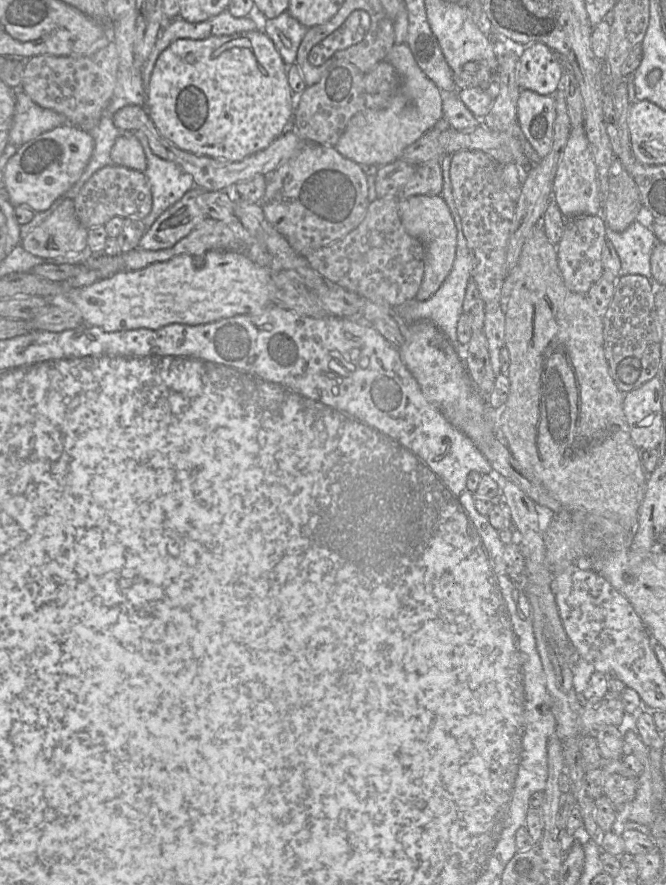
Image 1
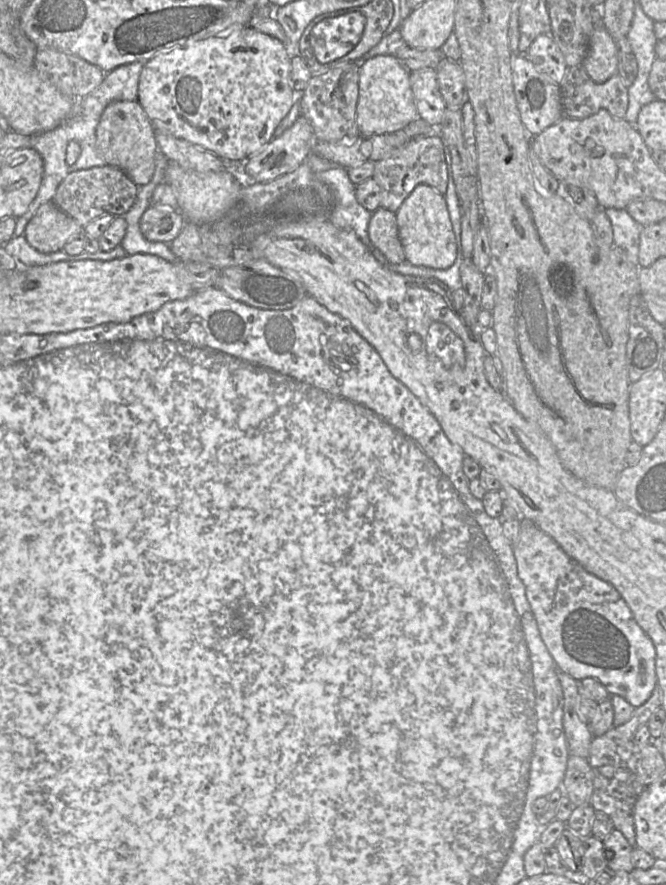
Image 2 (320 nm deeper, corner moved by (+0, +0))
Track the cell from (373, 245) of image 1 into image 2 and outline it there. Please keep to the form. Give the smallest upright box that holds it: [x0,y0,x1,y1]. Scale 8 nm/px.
[368,207,406,264]

